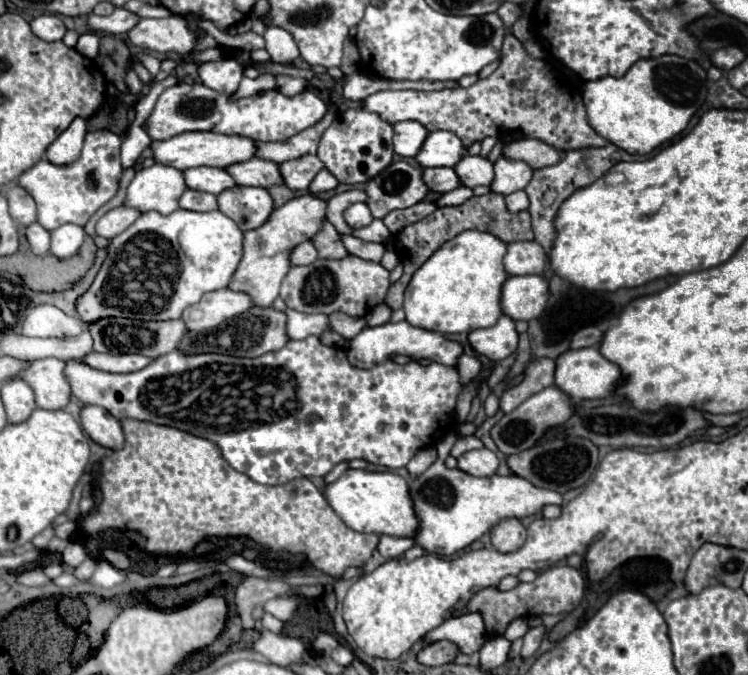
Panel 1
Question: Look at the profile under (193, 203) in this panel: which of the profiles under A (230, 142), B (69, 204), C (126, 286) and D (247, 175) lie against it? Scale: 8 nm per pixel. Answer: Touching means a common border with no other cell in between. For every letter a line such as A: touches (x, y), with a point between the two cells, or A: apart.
A: apart
B: apart
C: touches (196, 210)
D: apart

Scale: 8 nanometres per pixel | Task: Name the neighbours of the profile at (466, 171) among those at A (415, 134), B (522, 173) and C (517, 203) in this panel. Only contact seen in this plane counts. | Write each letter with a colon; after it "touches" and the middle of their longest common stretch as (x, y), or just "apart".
A: apart
B: touches (494, 175)
C: apart

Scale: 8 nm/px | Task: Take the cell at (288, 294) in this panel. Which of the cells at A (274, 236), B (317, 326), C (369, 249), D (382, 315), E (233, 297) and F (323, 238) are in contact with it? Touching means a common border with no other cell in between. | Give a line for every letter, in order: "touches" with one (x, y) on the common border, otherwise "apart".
A: touches (282, 280)
B: touches (306, 312)
C: touches (363, 258)
D: touches (373, 307)
E: apart
F: touches (333, 259)

